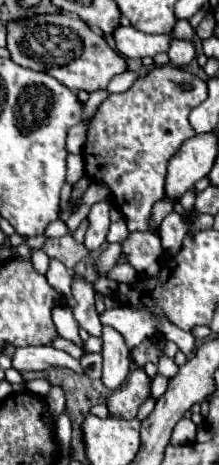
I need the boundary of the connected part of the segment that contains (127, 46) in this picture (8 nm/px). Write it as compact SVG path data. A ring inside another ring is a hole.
M120 26L114 32L116 46L126 58L146 58L156 56L158 52L168 52L170 42L174 40L172 32L168 34L146 34L132 26Z

